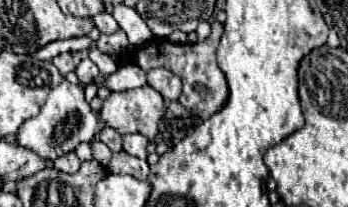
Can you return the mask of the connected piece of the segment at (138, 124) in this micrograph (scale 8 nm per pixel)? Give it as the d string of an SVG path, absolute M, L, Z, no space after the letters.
M145 85L121 93L111 93L101 107L101 121L121 135L141 133L149 141L159 131L159 121L165 115L165 101L161 93Z

